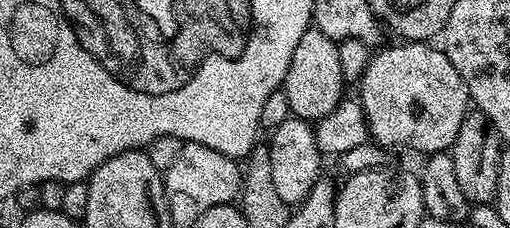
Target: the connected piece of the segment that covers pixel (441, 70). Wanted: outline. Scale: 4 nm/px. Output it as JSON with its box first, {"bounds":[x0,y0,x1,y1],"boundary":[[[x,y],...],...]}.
{"bounds":[357,40,469,156],"boundary":[[[406,40],[398,44],[400,46],[384,45],[378,52],[372,53],[369,68],[365,68],[363,81],[357,86],[357,100],[367,117],[368,135],[374,141],[376,138],[383,146],[408,146],[422,156],[450,151],[453,140],[457,140],[457,132],[461,129],[461,120],[465,120],[469,112],[465,80],[461,72],[453,68],[447,53],[438,45]]]}

